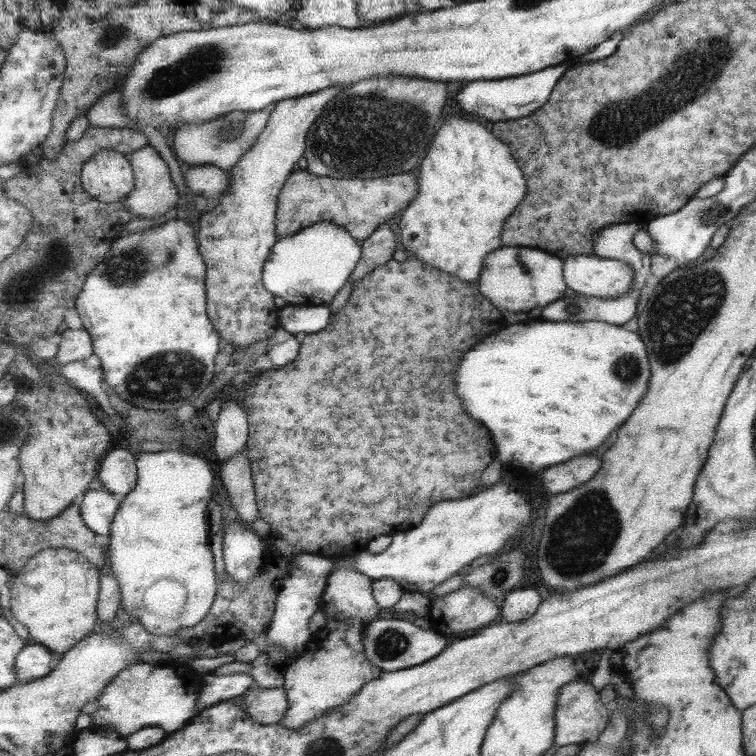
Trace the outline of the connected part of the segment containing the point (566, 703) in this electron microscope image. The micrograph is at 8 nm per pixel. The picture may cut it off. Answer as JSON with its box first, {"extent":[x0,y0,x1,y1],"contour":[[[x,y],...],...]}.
{"extent":[554,680,611,746],"contour":[[[572,680],[556,692],[554,712],[554,746],[568,744],[585,745],[595,743],[602,734],[610,717],[611,706],[605,706],[599,699],[599,693],[589,682]]]}

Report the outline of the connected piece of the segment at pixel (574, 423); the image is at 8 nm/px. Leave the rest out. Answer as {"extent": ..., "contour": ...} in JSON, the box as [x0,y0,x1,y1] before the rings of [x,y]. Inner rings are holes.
{"extent":[459,322,650,472],"contour":[[[531,322],[531,324],[513,324],[503,328],[503,332],[497,332],[491,336],[491,340],[483,340],[479,348],[473,348],[471,352],[463,355],[463,362],[459,363],[459,396],[467,400],[467,412],[475,416],[475,420],[483,420],[487,428],[491,428],[491,436],[495,436],[495,448],[499,448],[499,462],[507,462],[519,468],[525,468],[527,472],[537,472],[545,466],[567,462],[573,456],[587,454],[595,450],[603,440],[625,422],[625,418],[635,410],[639,400],[648,390],[650,380],[650,363],[646,355],[646,348],[641,338],[633,332],[627,332],[619,326],[603,324],[603,322]]]}

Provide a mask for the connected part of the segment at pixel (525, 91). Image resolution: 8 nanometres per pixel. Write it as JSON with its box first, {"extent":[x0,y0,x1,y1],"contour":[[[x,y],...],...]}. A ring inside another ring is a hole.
{"extent":[455,64,570,122],"contour":[[[557,64],[543,68],[542,71],[531,74],[507,77],[503,80],[477,80],[469,82],[461,92],[457,92],[455,102],[459,110],[467,117],[485,118],[491,122],[497,120],[516,120],[531,115],[550,99],[555,84],[562,78],[570,64]]]}

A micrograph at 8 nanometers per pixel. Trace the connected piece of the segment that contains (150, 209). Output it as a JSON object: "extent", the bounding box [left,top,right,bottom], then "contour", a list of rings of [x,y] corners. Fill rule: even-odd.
{"extent":[125,145,178,218],"contour":[[[145,145],[129,154],[129,161],[135,173],[135,188],[125,200],[126,207],[132,216],[137,218],[156,218],[173,208],[178,200],[177,188],[169,177],[167,164],[159,157],[153,147]]]}

